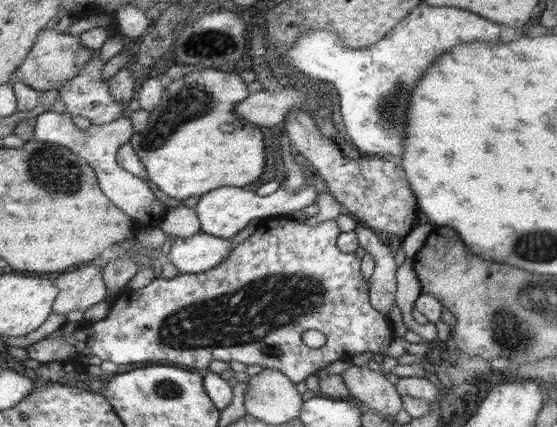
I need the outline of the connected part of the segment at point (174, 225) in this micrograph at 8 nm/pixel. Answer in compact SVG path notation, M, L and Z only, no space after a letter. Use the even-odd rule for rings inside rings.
M184 205L169 206L158 227L169 236L185 239L201 232L196 209Z

